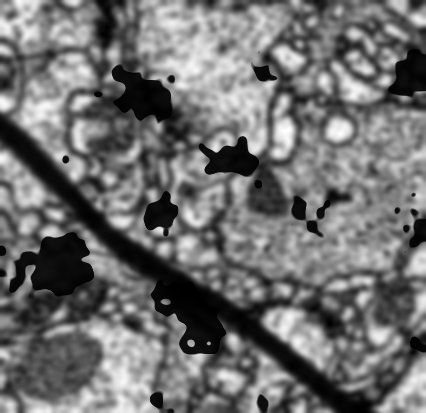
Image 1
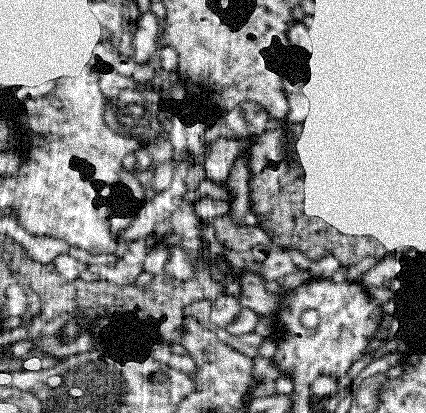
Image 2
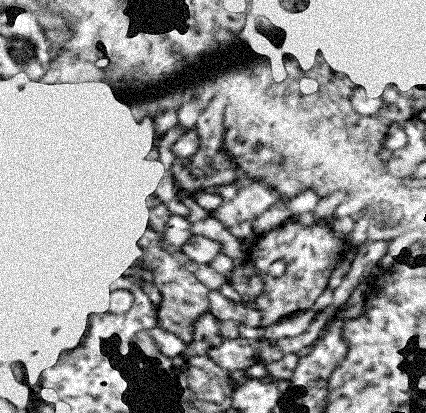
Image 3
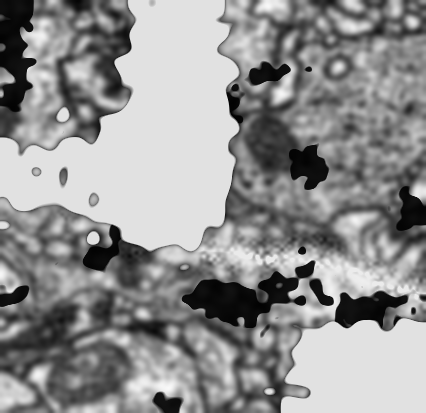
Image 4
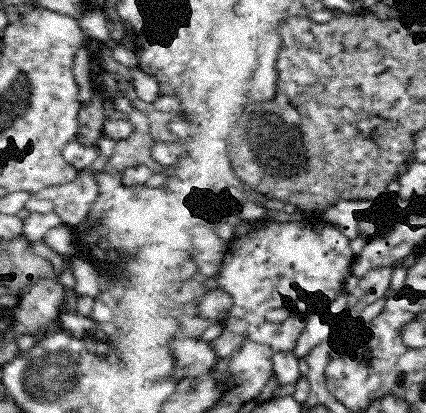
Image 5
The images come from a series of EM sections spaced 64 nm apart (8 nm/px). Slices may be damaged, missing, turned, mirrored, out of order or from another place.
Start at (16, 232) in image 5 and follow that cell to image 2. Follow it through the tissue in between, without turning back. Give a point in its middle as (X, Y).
(71, 268)

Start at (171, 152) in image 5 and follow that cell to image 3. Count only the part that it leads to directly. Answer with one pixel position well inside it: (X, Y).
(187, 146)

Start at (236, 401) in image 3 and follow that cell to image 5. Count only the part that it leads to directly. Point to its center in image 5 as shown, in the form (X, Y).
(287, 368)

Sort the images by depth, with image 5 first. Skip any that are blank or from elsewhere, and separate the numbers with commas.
5, 4, 1, 2, 3

